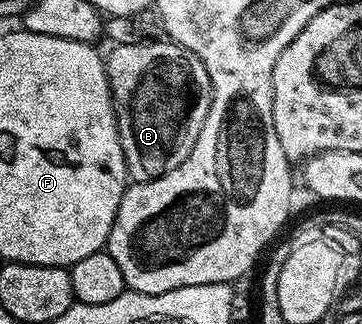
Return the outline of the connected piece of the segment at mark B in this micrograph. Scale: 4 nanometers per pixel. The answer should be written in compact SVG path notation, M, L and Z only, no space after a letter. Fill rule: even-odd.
M123 41L105 55L121 149L125 153L128 176L137 183L147 183L177 169L177 165L193 153L193 145L197 145L197 137L201 137L201 125L205 125L211 104L211 82L205 65L201 65L193 53L178 47L176 43L151 42L155 41Z

